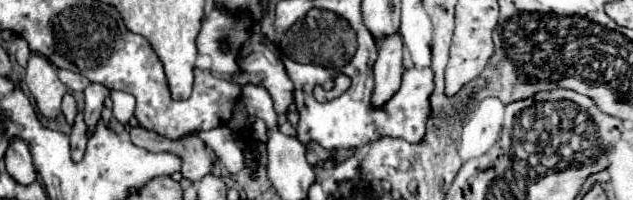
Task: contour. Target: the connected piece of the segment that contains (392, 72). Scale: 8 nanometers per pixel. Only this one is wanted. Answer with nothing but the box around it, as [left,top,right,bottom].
[371,33,403,107]

